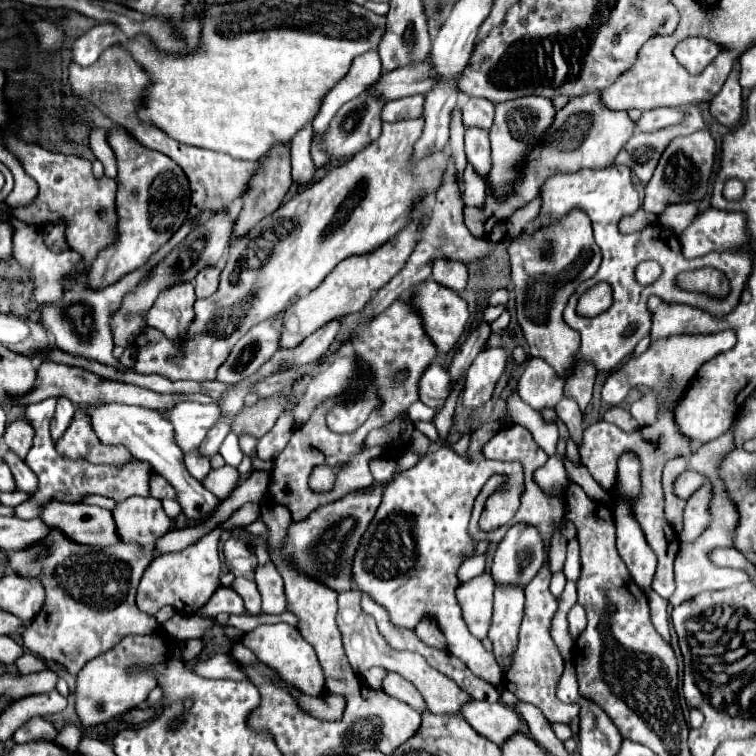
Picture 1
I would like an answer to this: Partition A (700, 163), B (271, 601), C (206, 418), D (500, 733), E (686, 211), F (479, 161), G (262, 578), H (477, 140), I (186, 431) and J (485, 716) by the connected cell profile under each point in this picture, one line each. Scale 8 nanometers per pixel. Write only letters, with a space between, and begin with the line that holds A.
A
B G
C I
D J
E
F H

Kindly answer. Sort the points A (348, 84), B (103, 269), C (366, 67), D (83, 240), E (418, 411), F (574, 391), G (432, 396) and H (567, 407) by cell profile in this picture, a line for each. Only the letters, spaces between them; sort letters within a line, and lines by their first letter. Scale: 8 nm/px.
A C
B
D
E
F
G
H

